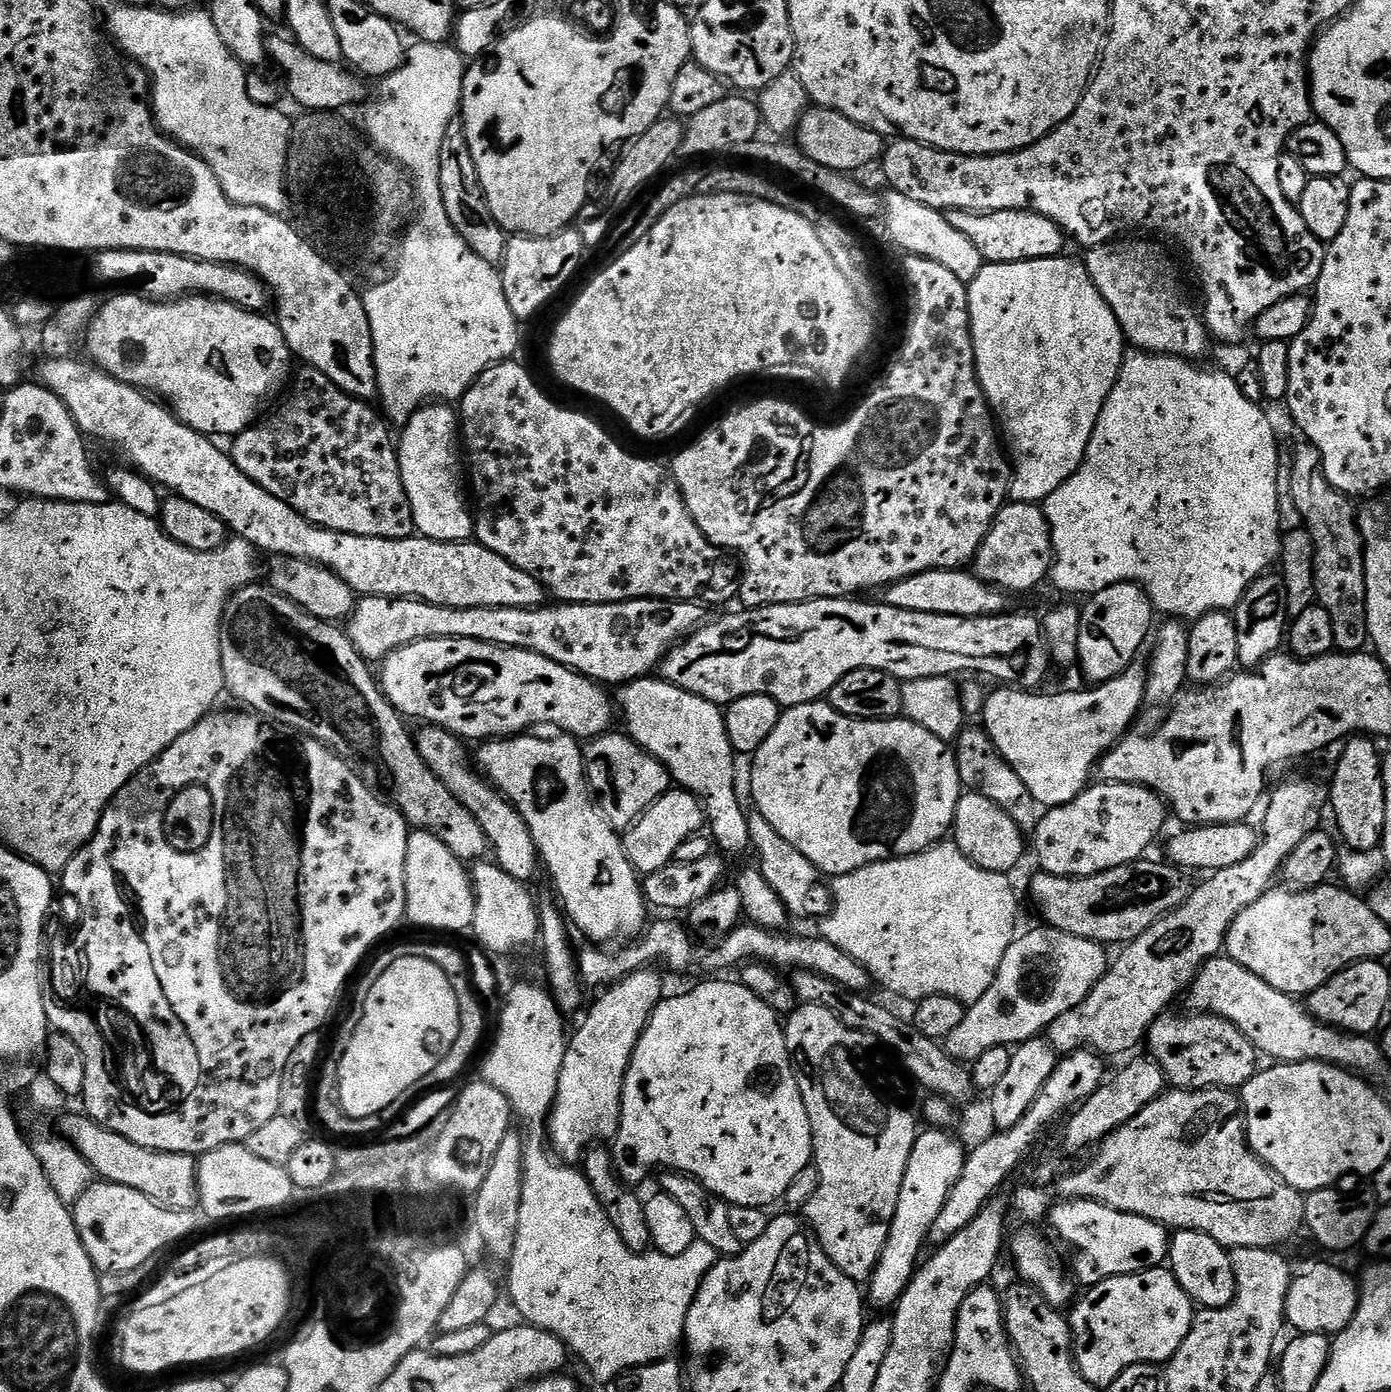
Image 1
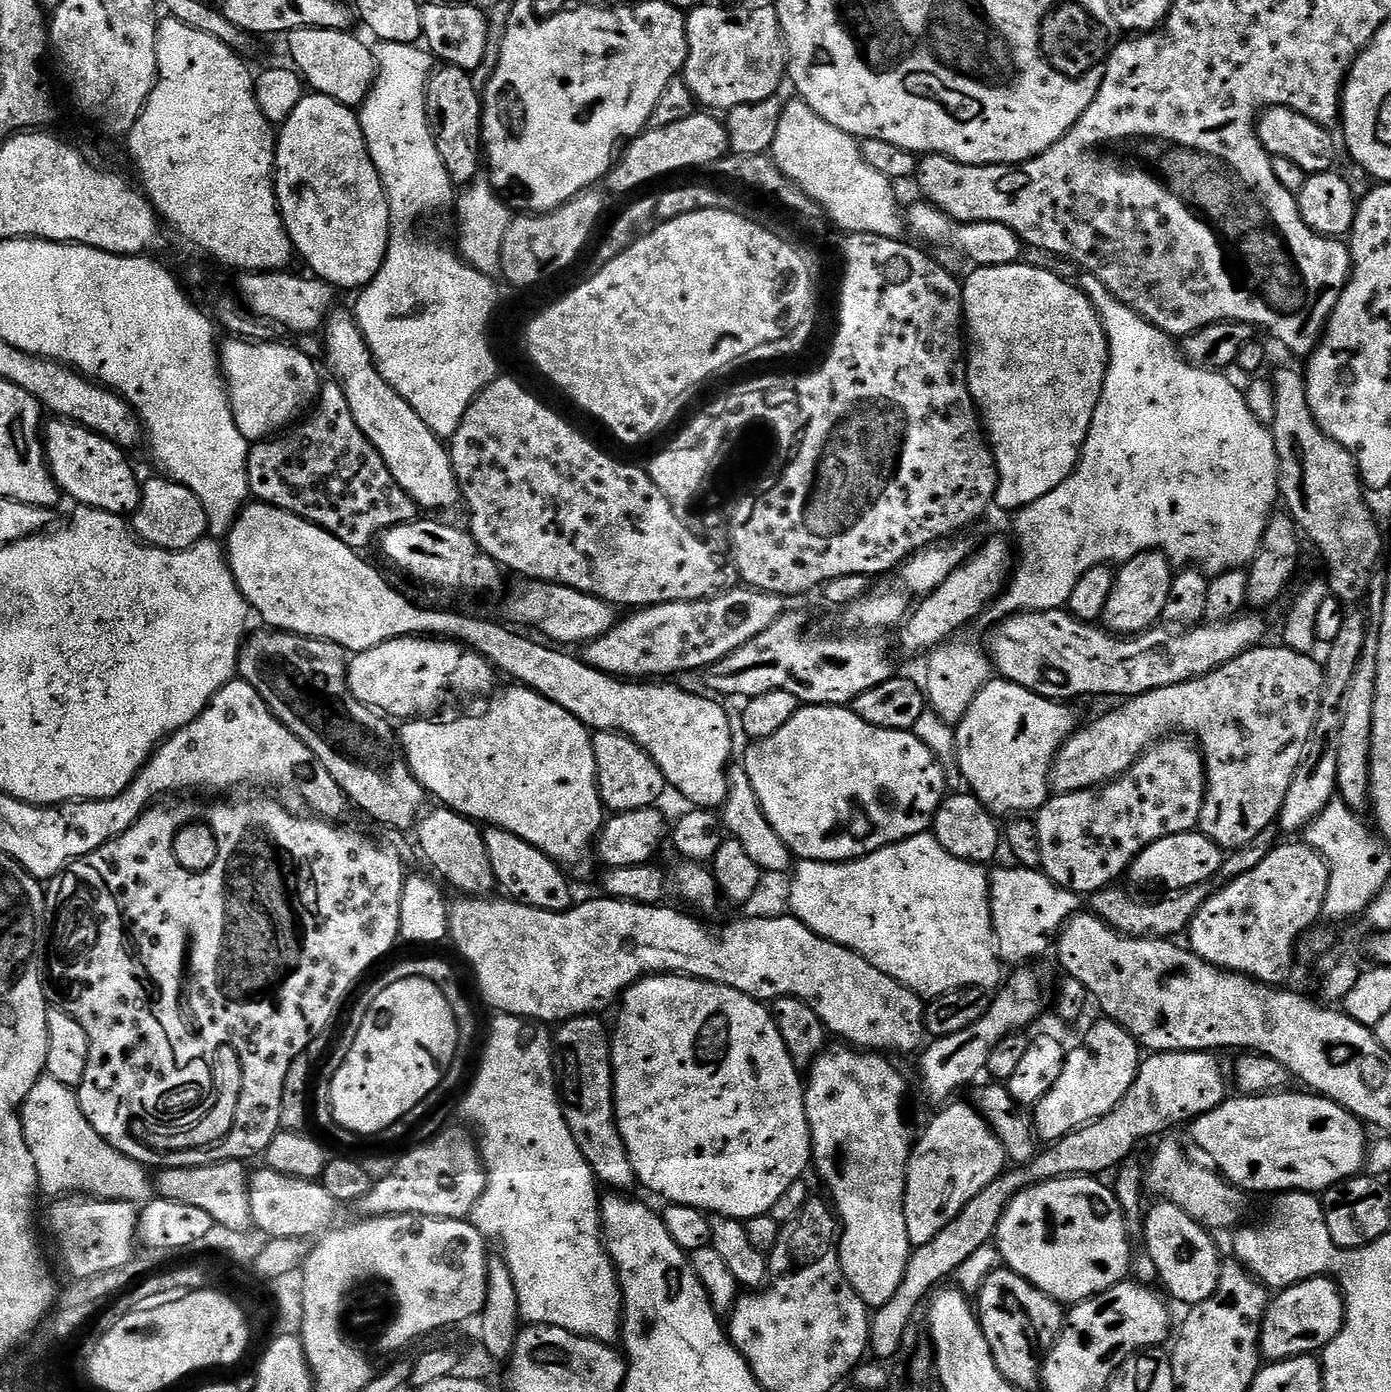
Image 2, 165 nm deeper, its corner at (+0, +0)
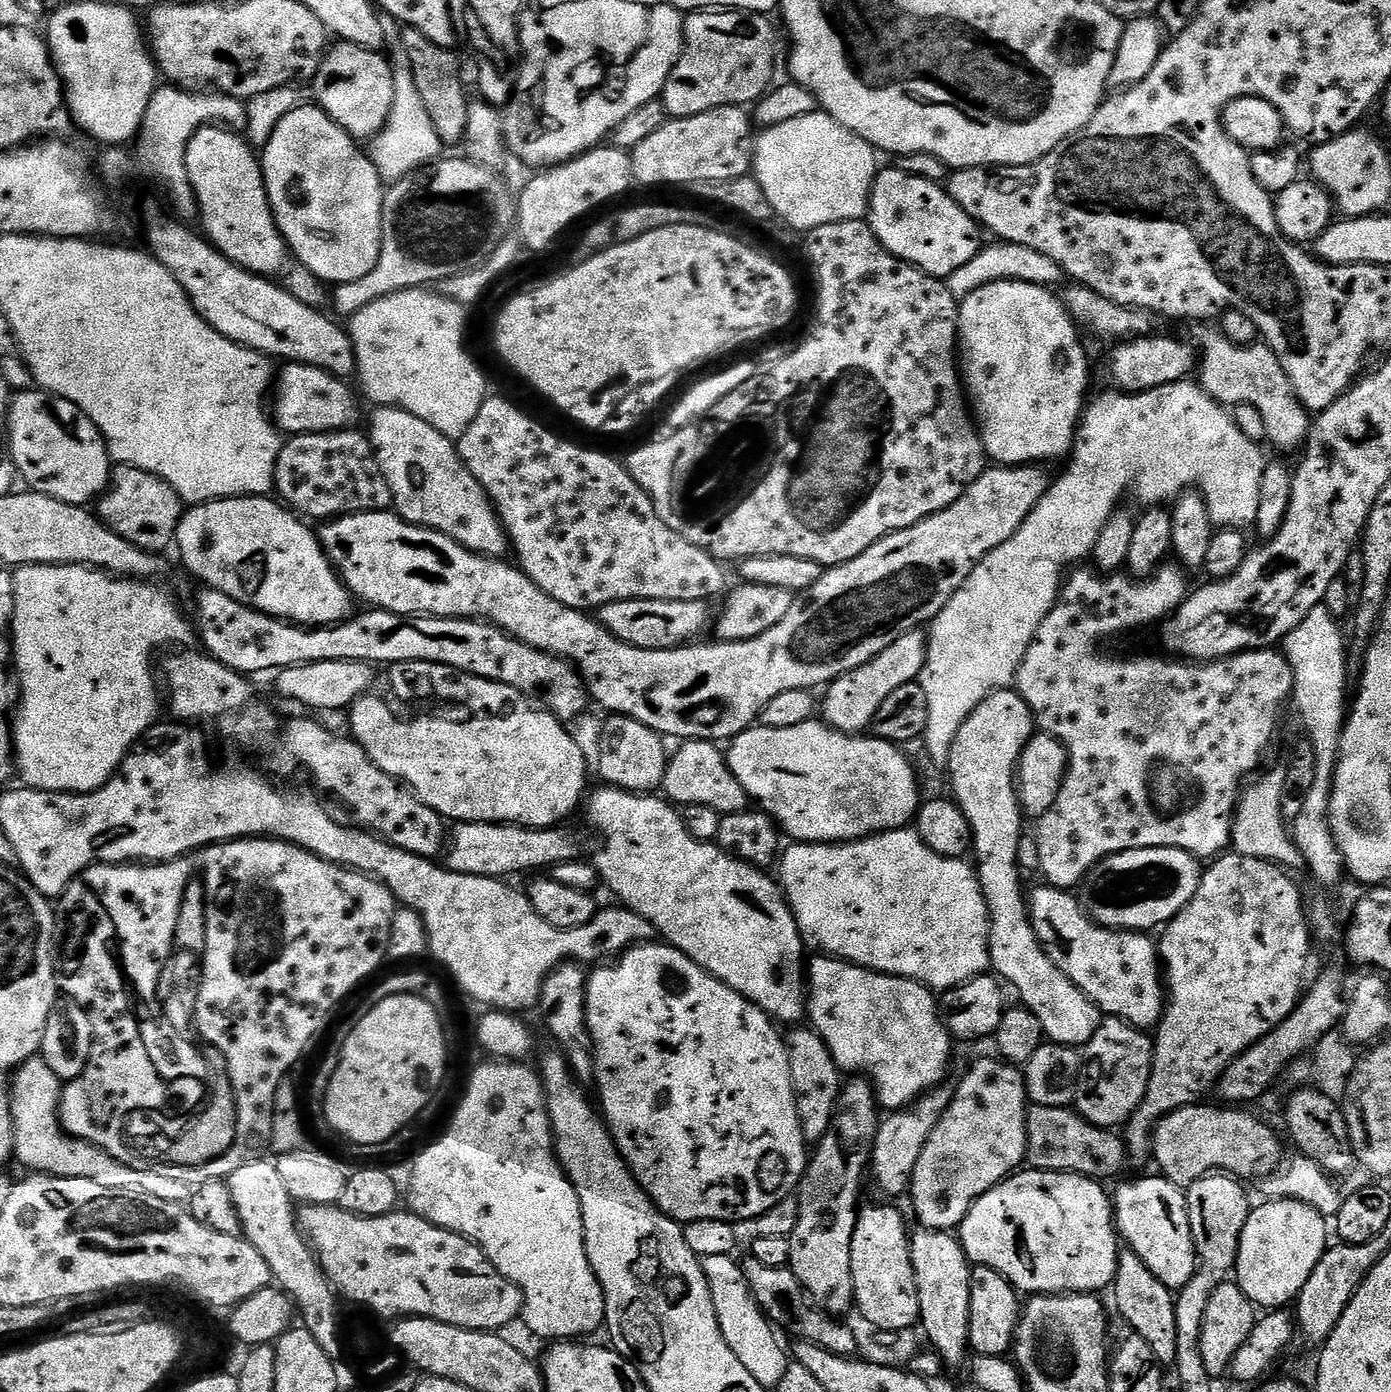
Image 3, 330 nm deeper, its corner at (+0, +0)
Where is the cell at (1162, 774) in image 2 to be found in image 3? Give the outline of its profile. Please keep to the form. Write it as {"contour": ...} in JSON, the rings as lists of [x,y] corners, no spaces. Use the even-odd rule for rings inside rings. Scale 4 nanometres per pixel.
{"contour":[[[1165,562],[1151,576],[1140,579],[1128,574],[1101,574],[1091,567],[1088,567],[1089,569],[1084,567],[1088,566],[1080,566],[1069,571],[1066,579],[1061,583],[1056,604],[1050,610],[1050,614],[1042,618],[1032,644],[1026,650],[1020,668],[1016,672],[1014,685],[1015,691],[1020,693],[1026,706],[1030,706],[1035,727],[1043,735],[1053,736],[1068,751],[1068,773],[1064,776],[1062,790],[1058,790],[1058,798],[1054,798],[1054,806],[1050,806],[1046,814],[1038,817],[1037,824],[1040,825],[1034,829],[1042,876],[1048,879],[1045,881],[1051,887],[1065,890],[1072,890],[1083,884],[1084,877],[1098,861],[1126,850],[1177,848],[1186,850],[1191,856],[1197,858],[1219,857],[1232,842],[1232,818],[1236,814],[1236,805],[1240,802],[1242,785],[1263,762],[1264,755],[1267,754],[1268,747],[1276,736],[1276,727],[1280,724],[1280,707],[1287,700],[1289,703],[1293,699],[1296,682],[1296,674],[1290,670],[1287,655],[1283,651],[1278,652],[1275,647],[1262,648],[1254,652],[1240,652],[1236,656],[1227,656],[1225,660],[1211,662],[1185,662],[1180,658],[1159,660],[1156,656],[1128,656],[1123,660],[1120,656],[1107,656],[1106,653],[1100,652],[1100,643],[1103,640],[1108,640],[1111,636],[1120,636],[1123,632],[1132,632],[1135,628],[1144,628],[1147,624],[1156,626],[1169,619],[1173,612],[1180,609],[1180,603],[1188,597],[1190,585],[1184,577],[1185,569],[1176,562]]]}

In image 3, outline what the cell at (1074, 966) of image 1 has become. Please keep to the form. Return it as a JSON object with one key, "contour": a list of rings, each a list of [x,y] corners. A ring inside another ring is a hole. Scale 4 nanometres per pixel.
{"contour":[[[937,1086],[931,1092],[924,1093],[914,1104],[885,1115],[880,1121],[880,1129],[876,1132],[872,1147],[872,1163],[870,1165],[870,1180],[876,1183],[881,1197],[900,1196],[912,1187],[914,1166],[918,1166],[918,1158],[922,1158],[922,1150],[942,1114],[950,1106],[953,1089],[948,1086]]]}

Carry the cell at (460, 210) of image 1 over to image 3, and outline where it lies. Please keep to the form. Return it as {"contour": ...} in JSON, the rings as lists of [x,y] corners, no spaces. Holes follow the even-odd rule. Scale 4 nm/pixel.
{"contour":[[[405,27],[404,33],[400,36],[399,47],[406,54],[408,61],[412,64],[414,74],[414,86],[418,86],[418,95],[422,98],[422,103],[426,106],[426,114],[430,114],[430,122],[434,122],[434,130],[438,134],[441,145],[458,145],[465,139],[467,134],[467,114],[470,103],[470,95],[464,89],[464,80],[460,77],[460,60],[455,56],[452,48],[443,48],[435,42],[430,42],[429,38],[418,29]]]}

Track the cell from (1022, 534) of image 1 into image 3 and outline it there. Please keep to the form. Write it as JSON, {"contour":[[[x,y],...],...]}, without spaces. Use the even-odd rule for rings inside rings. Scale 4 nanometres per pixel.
{"contour":[[[920,630],[907,632],[906,634],[902,634],[902,638],[898,638],[898,642],[890,642],[890,646],[886,646],[886,650],[882,650],[882,654],[870,658],[870,662],[866,662],[862,666],[858,666],[846,674],[842,674],[838,679],[832,681],[831,684],[823,689],[824,700],[822,696],[822,719],[824,723],[829,724],[832,728],[837,728],[839,732],[846,732],[849,734],[867,733],[872,727],[874,714],[878,714],[878,706],[882,706],[882,702],[886,702],[887,696],[894,694],[894,690],[898,690],[898,686],[915,684],[919,681],[920,671],[924,668],[927,653],[927,635]]]}

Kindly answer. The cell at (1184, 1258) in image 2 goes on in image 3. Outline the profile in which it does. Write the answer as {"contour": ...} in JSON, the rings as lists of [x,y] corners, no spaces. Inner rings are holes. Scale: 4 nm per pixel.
{"contour":[[[1163,1174],[1124,1184],[1114,1192],[1114,1219],[1121,1241],[1159,1278],[1167,1288],[1179,1290],[1194,1278],[1196,1251],[1190,1234],[1190,1214],[1186,1192],[1181,1185],[1170,1182]]]}

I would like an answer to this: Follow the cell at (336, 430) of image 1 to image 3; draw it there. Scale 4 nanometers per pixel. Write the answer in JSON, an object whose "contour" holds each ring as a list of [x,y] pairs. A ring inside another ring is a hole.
{"contour":[[[356,431],[308,432],[304,436],[285,439],[281,443],[278,462],[272,475],[275,495],[291,511],[304,518],[313,516],[316,522],[327,522],[337,516],[348,516],[351,512],[389,511],[393,507],[390,482],[386,482],[375,456],[372,455],[371,440],[363,431]]]}

